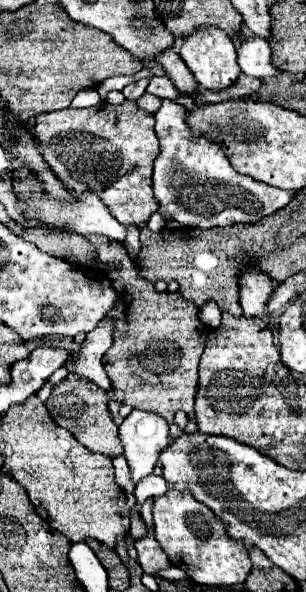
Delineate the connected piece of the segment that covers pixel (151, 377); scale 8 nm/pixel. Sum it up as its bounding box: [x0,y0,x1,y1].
[90,236,210,440]

